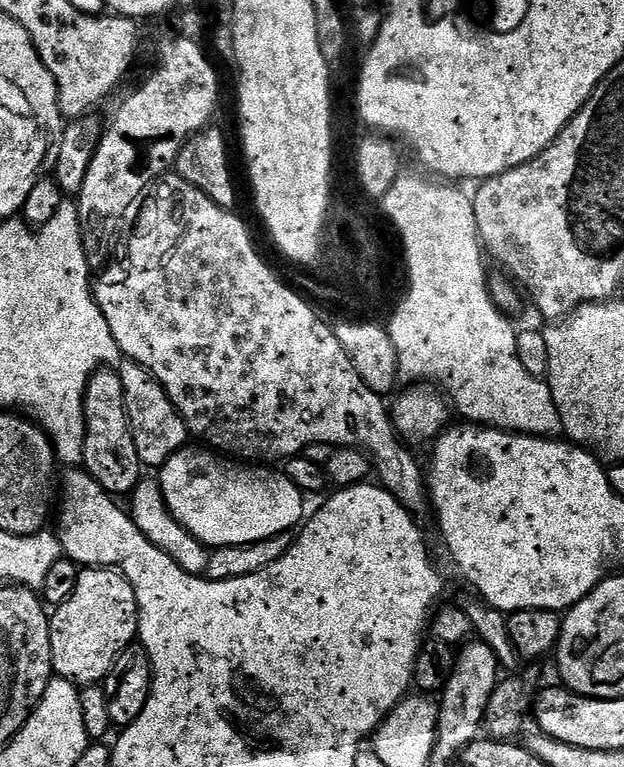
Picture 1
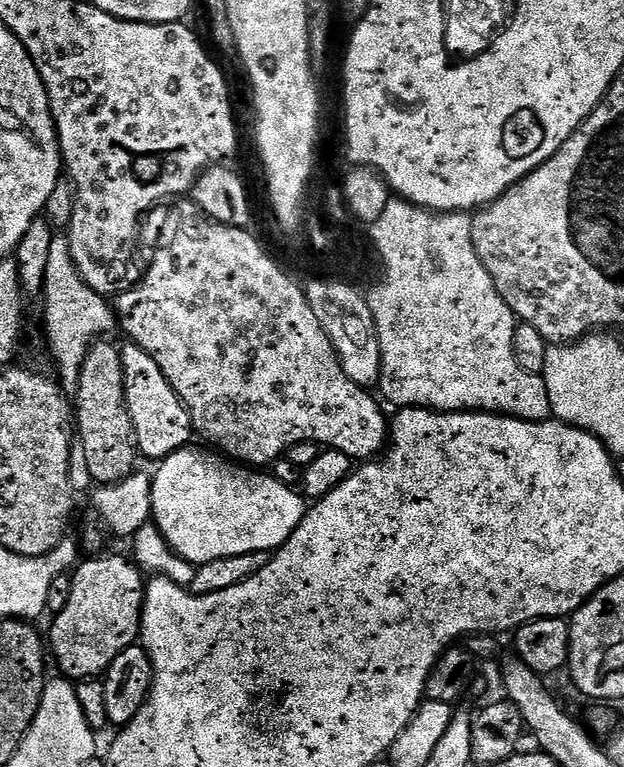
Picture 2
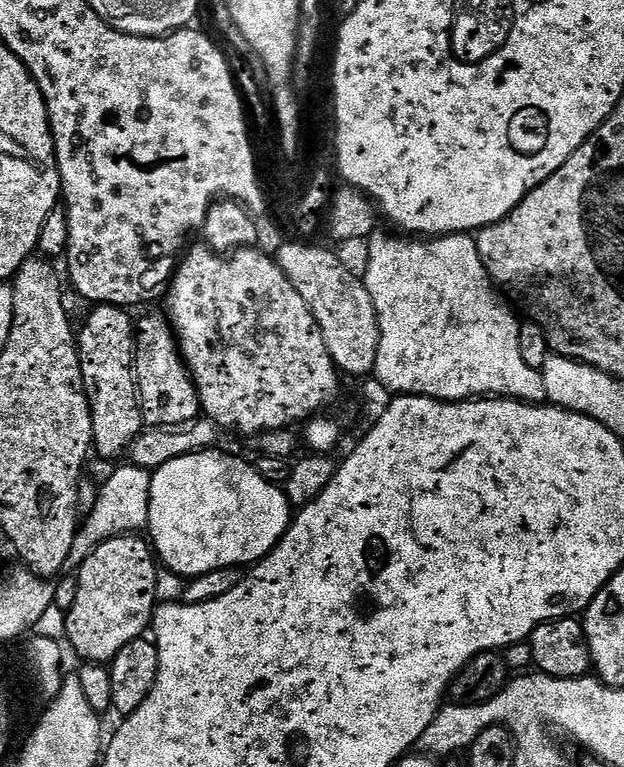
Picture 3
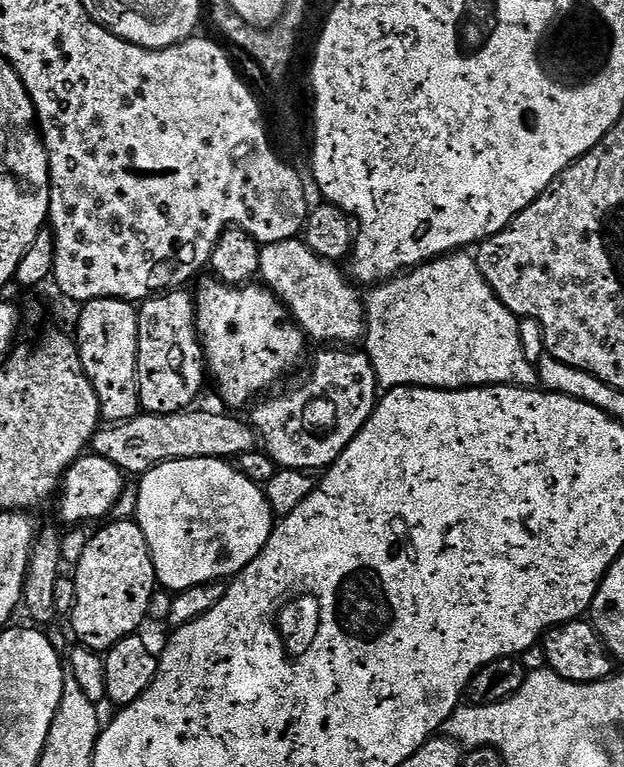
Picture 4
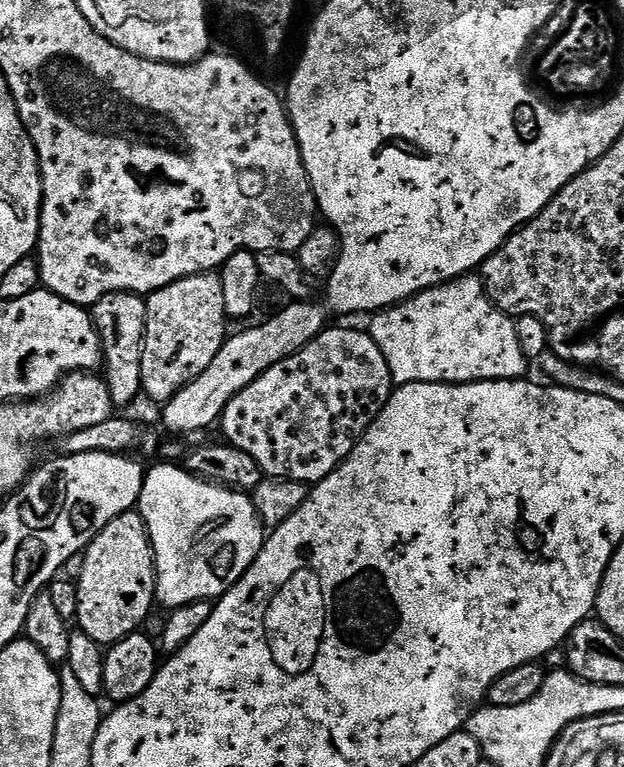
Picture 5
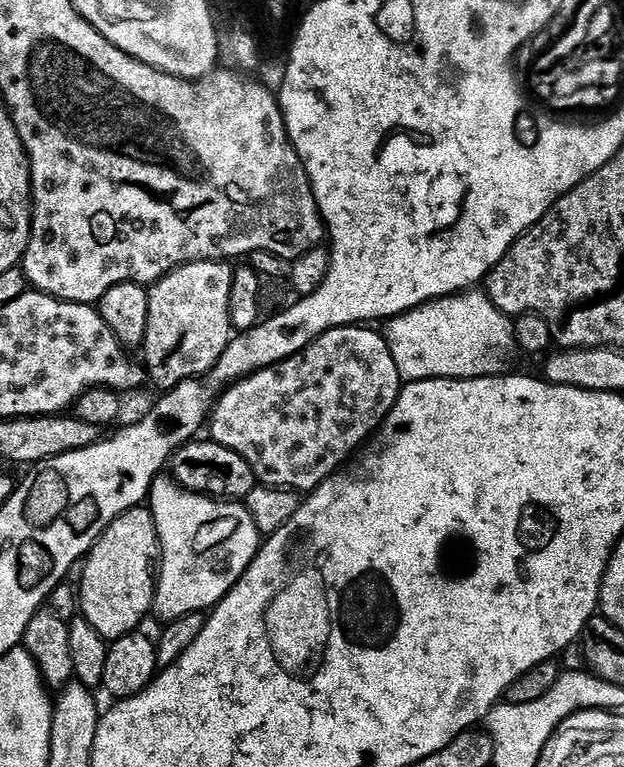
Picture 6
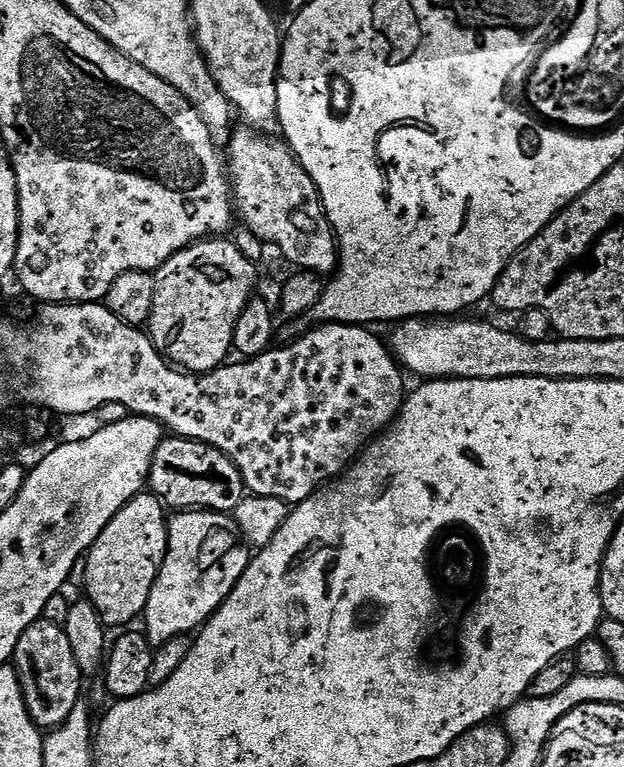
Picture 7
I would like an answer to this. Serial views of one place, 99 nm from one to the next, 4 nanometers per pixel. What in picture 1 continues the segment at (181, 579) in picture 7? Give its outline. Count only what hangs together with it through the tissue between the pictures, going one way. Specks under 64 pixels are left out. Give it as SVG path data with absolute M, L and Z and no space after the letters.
M204 446L192 447L181 448L159 469L160 493L170 514L207 549L283 536L305 519L305 493L283 471L241 462Z

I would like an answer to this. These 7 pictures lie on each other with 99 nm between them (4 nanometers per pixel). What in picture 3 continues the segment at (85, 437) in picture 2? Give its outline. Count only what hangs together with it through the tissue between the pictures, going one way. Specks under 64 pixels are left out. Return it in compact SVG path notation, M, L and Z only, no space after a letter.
M97 304L78 328L80 369L84 393L92 411L92 447L104 460L123 457L129 445L145 427L140 413L134 375L134 320L123 307Z

